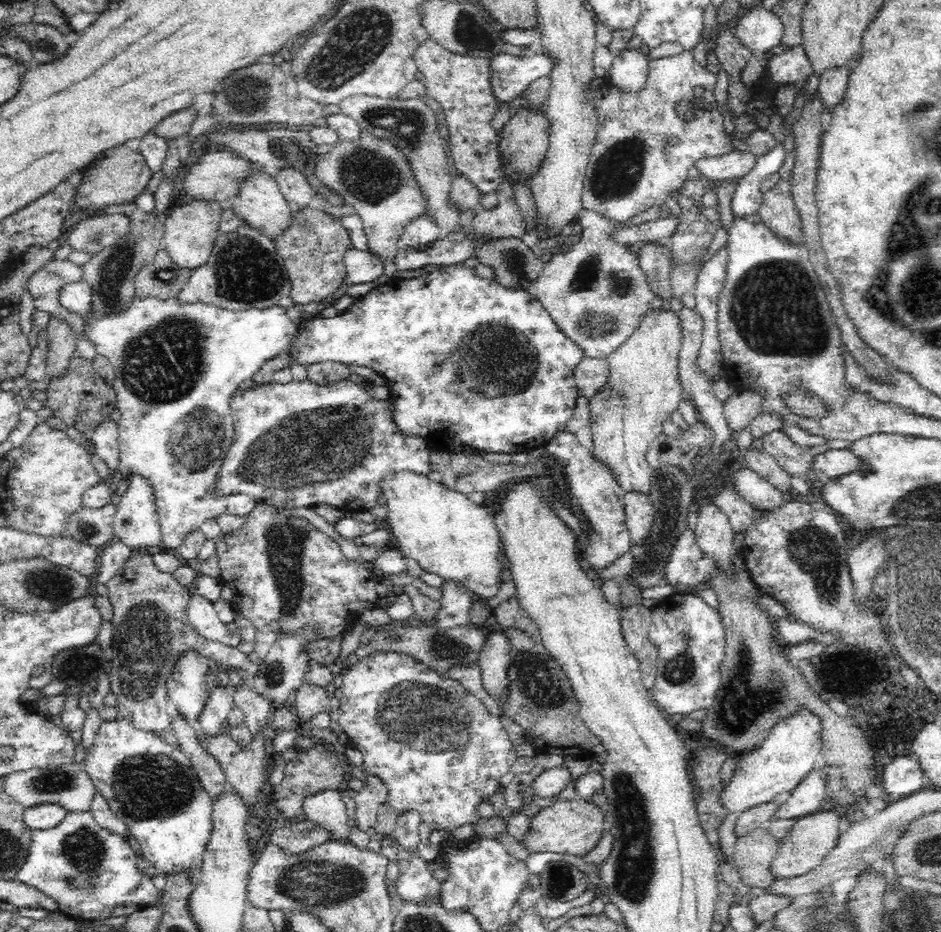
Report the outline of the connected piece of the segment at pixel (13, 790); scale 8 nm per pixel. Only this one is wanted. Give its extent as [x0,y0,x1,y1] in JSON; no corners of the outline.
[3,760,97,813]

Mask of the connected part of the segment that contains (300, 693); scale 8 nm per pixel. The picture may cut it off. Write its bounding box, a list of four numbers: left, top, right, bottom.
[291,683,332,723]

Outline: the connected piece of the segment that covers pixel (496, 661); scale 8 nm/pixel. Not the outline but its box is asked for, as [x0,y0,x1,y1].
[478,631,511,708]

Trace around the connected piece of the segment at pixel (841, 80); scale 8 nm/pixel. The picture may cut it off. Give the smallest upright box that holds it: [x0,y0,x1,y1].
[817,66,850,112]

